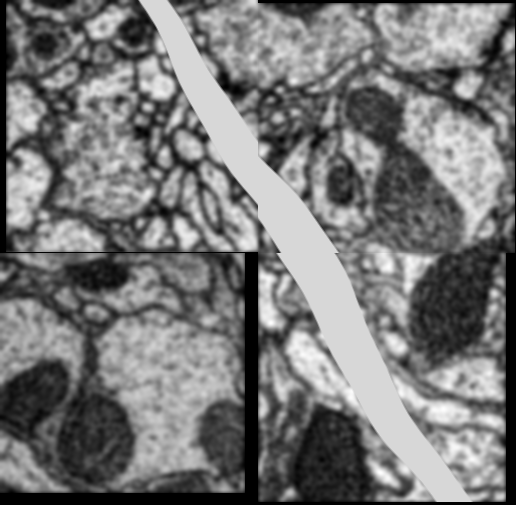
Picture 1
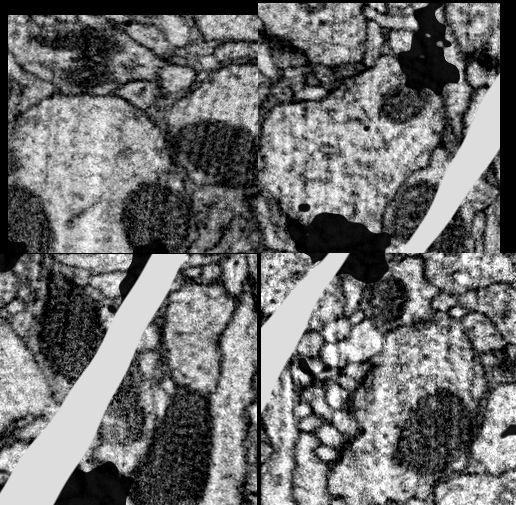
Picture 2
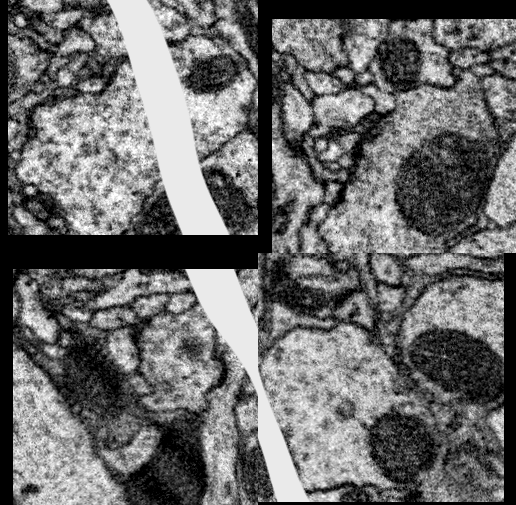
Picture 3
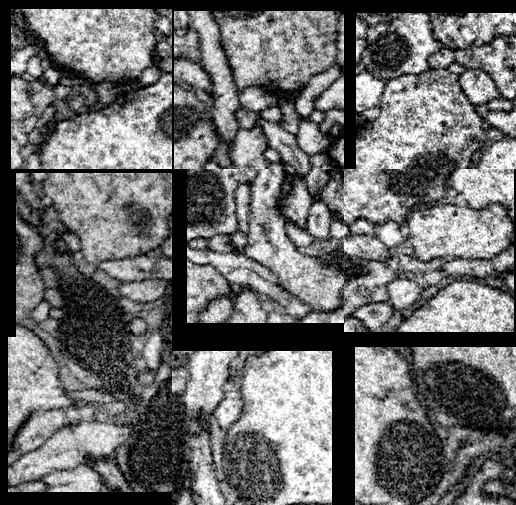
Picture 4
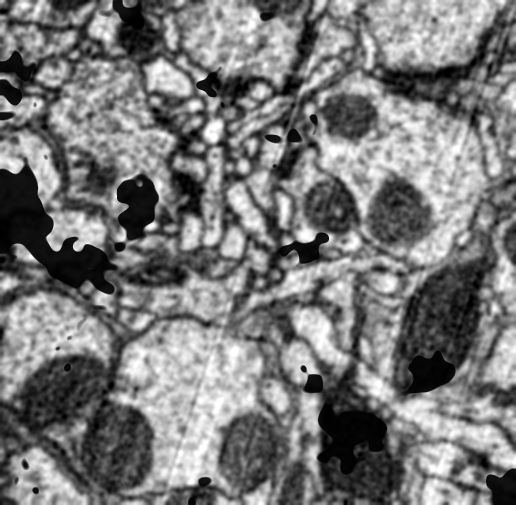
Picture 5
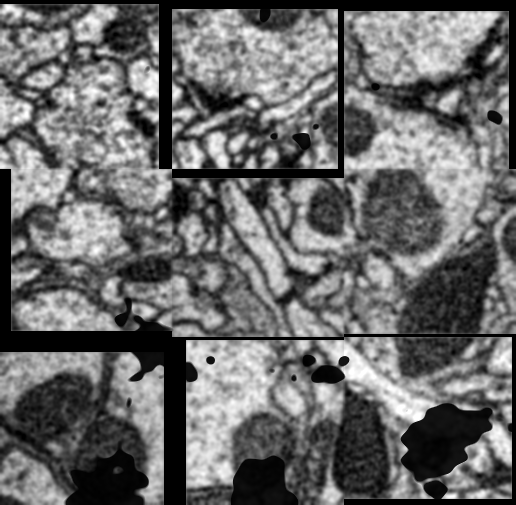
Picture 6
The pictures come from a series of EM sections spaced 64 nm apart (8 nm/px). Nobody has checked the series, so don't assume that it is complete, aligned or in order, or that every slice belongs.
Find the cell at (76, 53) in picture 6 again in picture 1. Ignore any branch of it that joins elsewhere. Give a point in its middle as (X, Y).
(101, 55)

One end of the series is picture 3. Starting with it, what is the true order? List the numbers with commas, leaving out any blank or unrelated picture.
3, 2, 4, 5, 6, 1

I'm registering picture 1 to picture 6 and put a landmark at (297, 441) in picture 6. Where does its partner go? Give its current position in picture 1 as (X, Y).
(263, 442)

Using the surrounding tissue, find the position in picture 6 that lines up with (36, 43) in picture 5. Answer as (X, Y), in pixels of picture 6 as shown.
(22, 47)

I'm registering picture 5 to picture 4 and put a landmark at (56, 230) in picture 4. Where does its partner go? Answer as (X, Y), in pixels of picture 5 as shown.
(475, 226)

